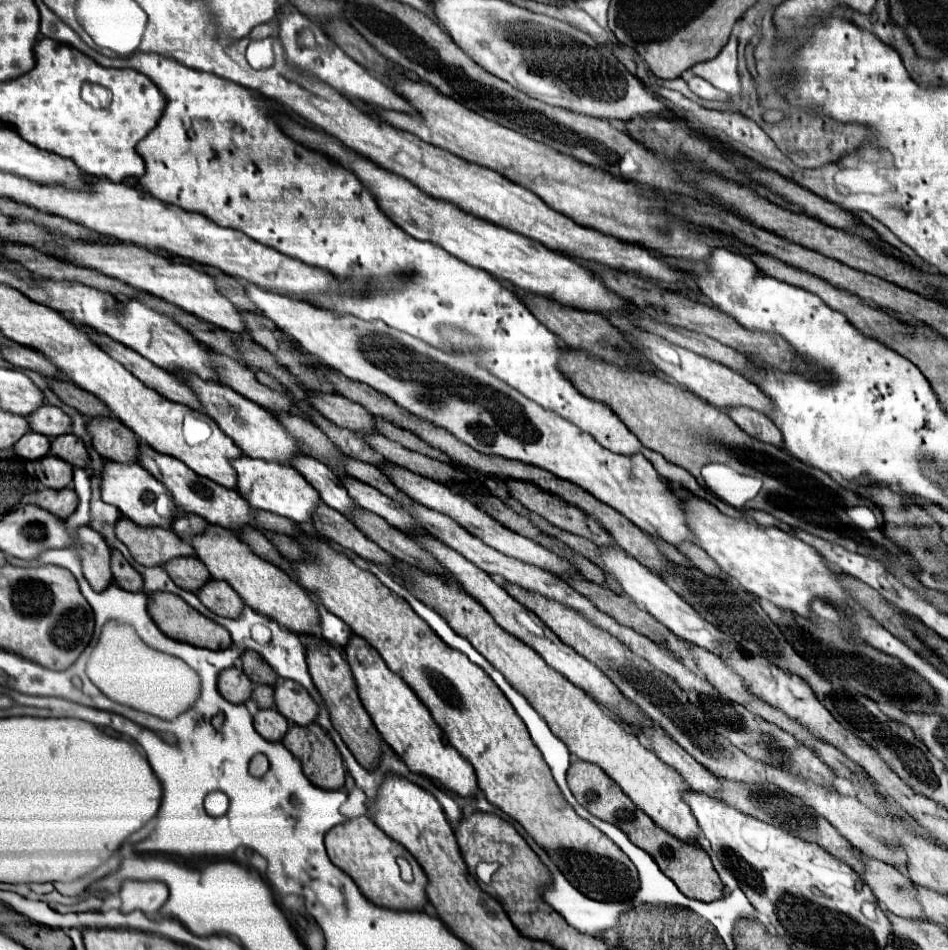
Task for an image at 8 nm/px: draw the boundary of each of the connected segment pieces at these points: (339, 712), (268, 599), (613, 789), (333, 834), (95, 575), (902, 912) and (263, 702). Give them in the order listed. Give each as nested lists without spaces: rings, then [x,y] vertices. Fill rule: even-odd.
[[[321,641],[319,645],[309,647],[307,651],[307,663],[309,663],[309,673],[313,677],[315,687],[319,689],[325,705],[329,707],[331,713],[331,723],[337,729],[337,733],[341,735],[343,743],[349,747],[349,751],[353,753],[353,757],[365,767],[375,771],[379,765],[379,757],[381,757],[381,737],[369,717],[369,713],[365,711],[365,707],[361,705],[361,699],[357,695],[357,683],[355,677],[347,665],[347,661],[343,659],[343,653],[335,647],[331,647],[329,643]]]
[[[209,525],[205,533],[191,539],[191,545],[195,549],[195,555],[205,563],[211,577],[227,581],[251,609],[271,617],[273,621],[277,621],[285,629],[291,629],[293,633],[311,635],[317,631],[319,611],[307,591],[285,571],[251,553],[251,549],[243,541],[239,541],[235,533],[219,525]]]
[[[573,759],[571,767],[567,771],[567,785],[569,785],[571,793],[575,795],[575,799],[579,801],[579,805],[583,805],[591,815],[623,829],[623,833],[627,833],[627,837],[633,845],[639,845],[643,851],[651,853],[651,857],[655,857],[655,863],[659,865],[659,869],[667,877],[671,877],[671,881],[675,881],[675,885],[679,887],[679,891],[685,897],[705,901],[705,903],[723,897],[723,883],[721,883],[717,871],[713,869],[709,855],[703,849],[697,849],[695,845],[683,845],[683,841],[679,841],[677,837],[659,829],[641,809],[637,809],[633,805],[631,799],[625,797],[625,793],[621,793],[619,785],[615,785],[615,781],[611,781],[611,777],[607,777],[603,773],[603,769],[599,769],[593,763],[585,763],[581,759]]]
[[[357,817],[349,819],[341,825],[335,825],[327,835],[325,835],[325,847],[327,855],[337,865],[343,873],[353,877],[357,883],[359,891],[375,905],[395,909],[395,911],[423,911],[427,903],[425,887],[427,887],[427,877],[419,863],[405,851],[403,845],[395,843],[389,839],[369,817]],[[397,857],[405,857],[413,869],[413,883],[405,883],[399,877],[399,865]]]
[[[91,527],[77,529],[77,551],[83,563],[83,575],[95,591],[103,591],[113,581],[109,569],[109,547],[105,539]]]
[[[865,855],[863,861],[865,861],[865,875],[861,877],[867,881],[877,901],[887,911],[903,919],[927,921],[923,907],[919,905],[919,901],[915,901],[915,887],[909,877],[905,877],[901,871],[883,861],[875,861]]]
[[[255,685],[253,697],[251,697],[259,709],[271,709],[275,705],[273,701],[273,687],[269,685]]]

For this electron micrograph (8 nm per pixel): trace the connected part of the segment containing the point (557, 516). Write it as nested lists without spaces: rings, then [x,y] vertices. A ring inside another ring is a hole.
[[[507,479],[507,487],[513,499],[521,501],[525,509],[541,515],[551,525],[565,529],[573,535],[585,537],[599,547],[613,543],[609,533],[603,527],[599,527],[599,523],[593,517],[583,513],[579,507],[569,505],[567,501],[559,499],[557,495],[543,491],[531,483],[517,481],[517,479]]]

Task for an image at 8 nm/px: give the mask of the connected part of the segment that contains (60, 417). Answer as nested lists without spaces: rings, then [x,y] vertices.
[[[43,405],[37,409],[37,413],[31,413],[27,421],[33,431],[43,433],[47,437],[59,437],[71,433],[71,417],[63,413],[59,407]]]

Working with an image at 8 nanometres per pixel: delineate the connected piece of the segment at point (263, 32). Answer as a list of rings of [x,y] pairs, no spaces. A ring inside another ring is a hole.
[[[271,21],[271,23],[265,23],[265,25],[257,25],[257,27],[251,31],[251,35],[253,35],[253,39],[267,37],[267,35],[275,35],[275,37],[277,37],[277,31],[279,31],[277,21]]]

